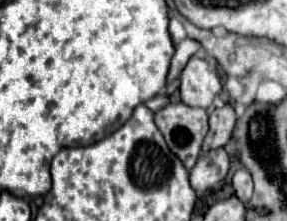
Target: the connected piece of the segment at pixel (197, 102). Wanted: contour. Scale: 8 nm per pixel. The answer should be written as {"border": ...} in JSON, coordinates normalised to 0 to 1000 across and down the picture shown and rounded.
{"border":[[[676,249],[634,321],[634,376],[627,376],[634,466],[718,493],[767,421],[774,421],[774,367],[760,321],[732,303],[718,267]]]}

